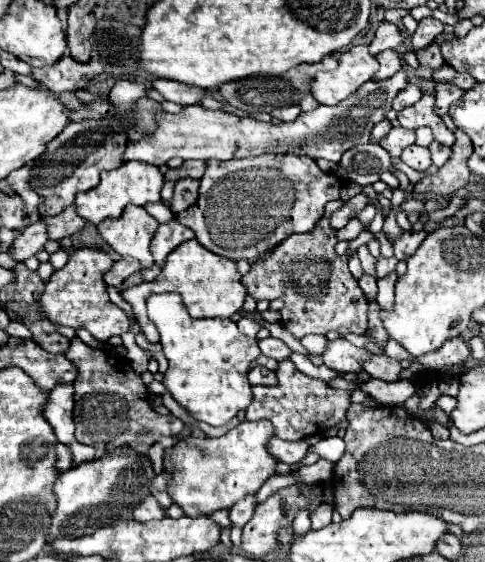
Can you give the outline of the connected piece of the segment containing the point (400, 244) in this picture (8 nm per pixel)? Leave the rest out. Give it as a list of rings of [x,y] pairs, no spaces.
[[[422,229],[422,231],[412,231],[412,233],[402,233],[396,241],[394,241],[394,257],[396,259],[408,259],[408,255],[412,255],[412,251],[426,239],[430,231]]]

